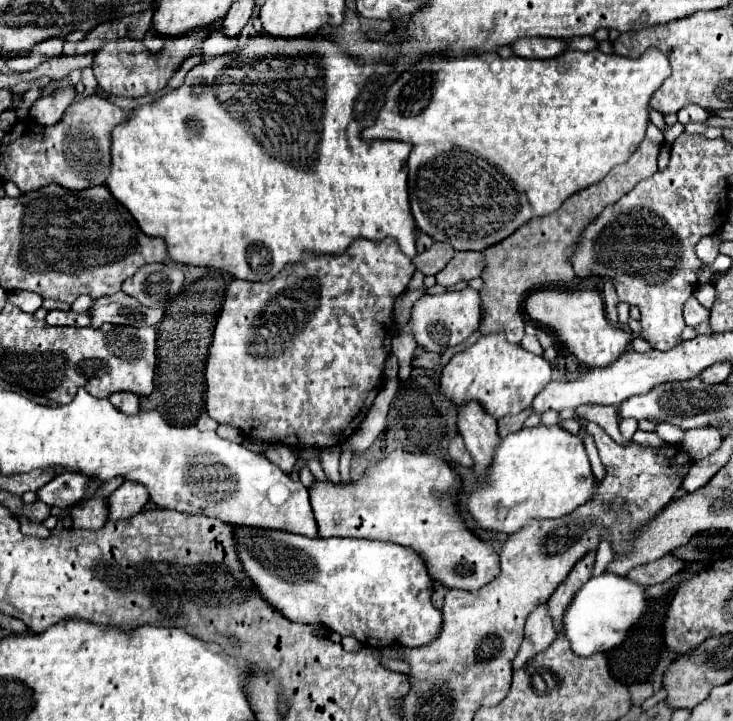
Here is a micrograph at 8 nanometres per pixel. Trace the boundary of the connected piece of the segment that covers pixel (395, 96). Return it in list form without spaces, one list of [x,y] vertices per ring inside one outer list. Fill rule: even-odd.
[[[656,48],[646,50],[640,58],[604,54],[600,50],[590,50],[590,52],[564,50],[560,56],[548,58],[548,60],[520,58],[520,56],[500,58],[496,52],[466,54],[466,56],[438,54],[434,58],[424,58],[422,62],[416,62],[414,66],[410,66],[410,70],[398,76],[398,80],[394,82],[392,90],[386,96],[386,104],[380,110],[378,120],[374,122],[374,126],[362,130],[362,138],[364,140],[376,140],[376,138],[402,140],[402,142],[412,144],[412,152],[408,158],[408,192],[410,192],[412,216],[416,220],[416,226],[422,232],[426,232],[434,240],[452,244],[454,250],[486,250],[502,242],[504,238],[508,238],[508,234],[514,234],[530,218],[554,212],[570,194],[580,192],[600,182],[614,166],[626,162],[644,140],[644,134],[650,122],[650,114],[648,114],[650,98],[668,76],[670,76],[668,58]]]

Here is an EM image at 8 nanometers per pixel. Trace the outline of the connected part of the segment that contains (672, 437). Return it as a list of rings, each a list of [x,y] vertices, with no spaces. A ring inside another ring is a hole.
[[[658,424],[656,430],[654,430],[662,440],[670,442],[670,444],[678,444],[678,440],[682,440],[684,432],[678,430],[676,426],[668,426],[668,424]]]

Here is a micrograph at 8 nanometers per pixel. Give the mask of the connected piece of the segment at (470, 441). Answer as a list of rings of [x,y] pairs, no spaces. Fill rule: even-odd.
[[[466,402],[458,406],[458,432],[476,462],[476,476],[484,474],[484,466],[492,460],[492,448],[500,442],[496,434],[496,418],[490,416],[478,402]]]

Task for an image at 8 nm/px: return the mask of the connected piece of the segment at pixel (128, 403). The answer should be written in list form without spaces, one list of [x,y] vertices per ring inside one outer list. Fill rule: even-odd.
[[[114,392],[108,396],[108,400],[116,404],[120,410],[124,410],[126,414],[140,412],[140,396],[134,392]]]

